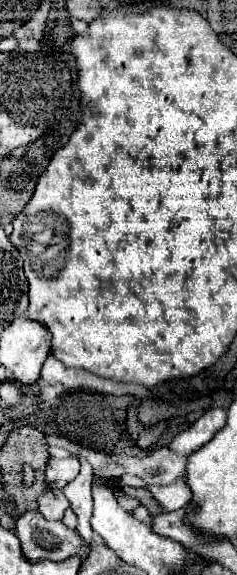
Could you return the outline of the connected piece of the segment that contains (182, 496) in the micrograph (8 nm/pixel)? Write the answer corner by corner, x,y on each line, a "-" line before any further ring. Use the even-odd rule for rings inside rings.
179,478
171,486
159,486
157,492
153,492
153,496
165,510
179,510
191,500
191,490
187,488
185,482
187,482
185,478

